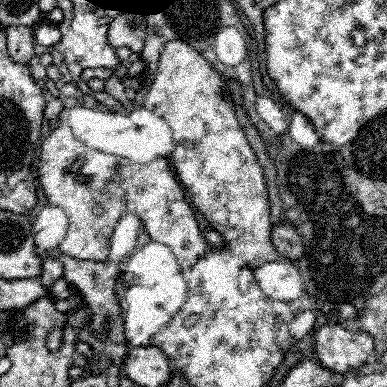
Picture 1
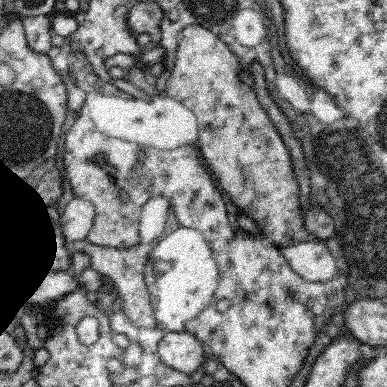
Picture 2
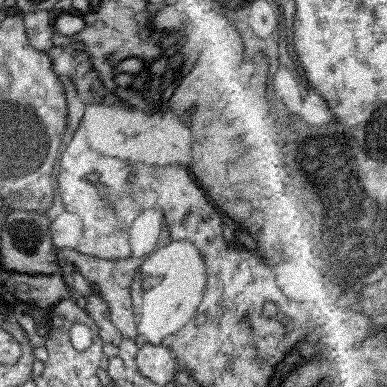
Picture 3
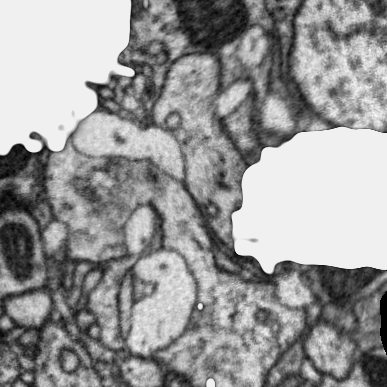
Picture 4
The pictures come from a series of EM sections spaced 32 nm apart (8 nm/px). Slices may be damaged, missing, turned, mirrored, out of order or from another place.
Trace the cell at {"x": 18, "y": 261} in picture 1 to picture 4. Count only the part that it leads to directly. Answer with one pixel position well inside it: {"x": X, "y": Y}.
{"x": 15, "y": 260}

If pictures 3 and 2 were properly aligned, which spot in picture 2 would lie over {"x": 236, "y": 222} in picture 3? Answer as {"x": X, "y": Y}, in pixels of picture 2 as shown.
{"x": 242, "y": 210}

